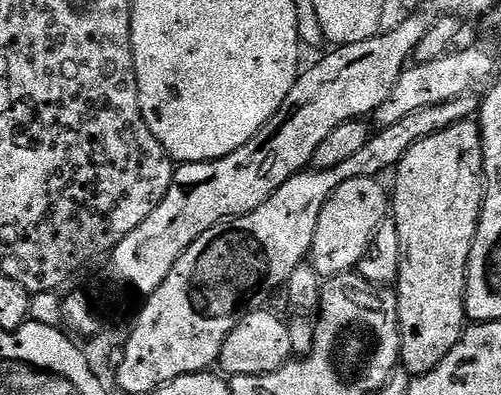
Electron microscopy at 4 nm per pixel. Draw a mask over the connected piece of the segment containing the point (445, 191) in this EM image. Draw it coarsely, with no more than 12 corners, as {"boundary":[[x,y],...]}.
{"boundary":[[468,119],[409,147],[389,209],[401,235],[402,368],[461,339],[483,209]]}

